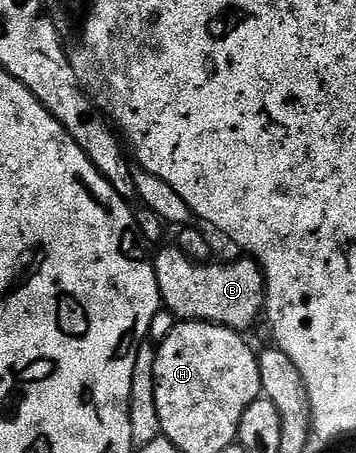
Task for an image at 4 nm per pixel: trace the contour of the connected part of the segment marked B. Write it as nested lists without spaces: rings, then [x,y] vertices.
[[[171,248],[171,250],[160,250],[154,254],[154,265],[156,268],[156,279],[158,280],[158,288],[160,289],[160,301],[163,309],[168,310],[180,320],[199,320],[201,322],[214,322],[218,326],[229,326],[231,330],[239,330],[241,332],[248,332],[248,329],[255,324],[256,321],[261,321],[262,318],[262,295],[264,293],[264,276],[258,263],[252,261],[247,256],[240,256],[237,262],[228,262],[225,266],[212,266],[213,264],[201,264],[188,258],[186,254],[182,253],[180,249]]]

